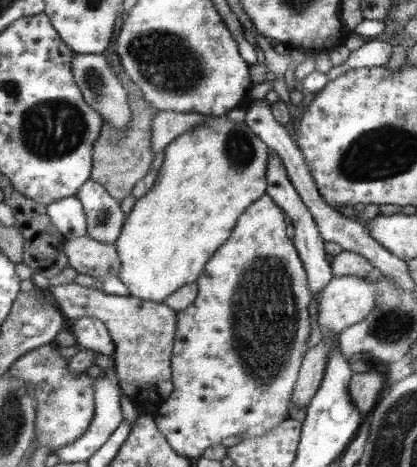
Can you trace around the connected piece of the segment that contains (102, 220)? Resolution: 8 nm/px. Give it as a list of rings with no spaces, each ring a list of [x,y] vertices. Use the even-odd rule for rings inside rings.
[[[91,178],[79,188],[77,197],[86,213],[86,236],[112,244],[119,238],[126,220],[116,200],[104,185]]]

